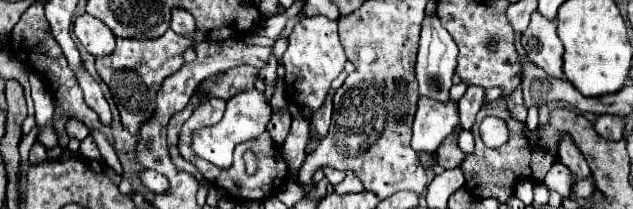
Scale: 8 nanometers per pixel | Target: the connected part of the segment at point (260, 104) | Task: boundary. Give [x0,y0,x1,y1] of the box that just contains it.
[193,91,271,169]

